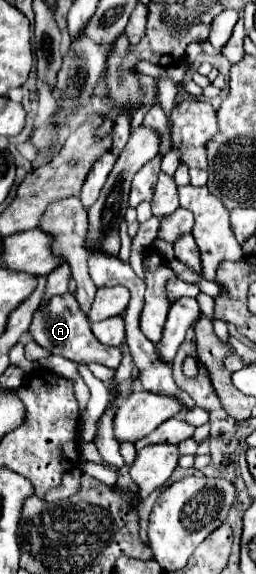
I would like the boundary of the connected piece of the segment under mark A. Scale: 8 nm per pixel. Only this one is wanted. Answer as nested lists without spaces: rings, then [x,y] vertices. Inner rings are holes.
[[[64,293],[64,297],[54,297],[48,303],[48,309],[44,309],[44,313],[40,313],[40,311],[34,313],[34,321],[30,325],[30,335],[36,343],[46,347],[50,353],[66,357],[70,361],[96,361],[96,363],[102,363],[112,369],[118,369],[122,363],[122,347],[102,345],[94,337],[94,333],[90,331],[90,323],[84,323],[84,319],[82,319],[82,311],[78,309],[76,297],[70,293]]]

